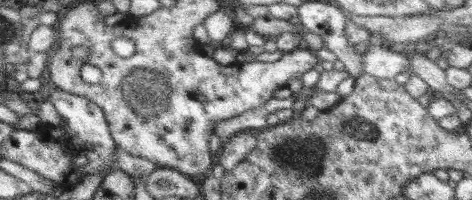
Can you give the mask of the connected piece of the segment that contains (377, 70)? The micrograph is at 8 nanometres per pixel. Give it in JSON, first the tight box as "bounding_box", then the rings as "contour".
{"bounding_box":[363,44,410,80],"contour":[[[372,44],[364,46],[363,72],[391,80],[407,71],[410,71],[409,59],[402,52]]]}

